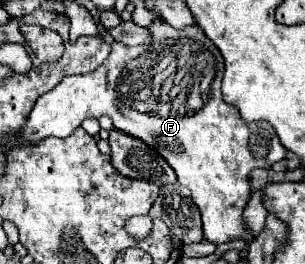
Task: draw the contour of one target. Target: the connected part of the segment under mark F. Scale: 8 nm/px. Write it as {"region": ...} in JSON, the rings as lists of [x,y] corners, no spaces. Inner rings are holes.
{"region":[[[156,19],[148,25],[148,43],[128,47],[120,41],[112,43],[108,59],[90,73],[64,77],[52,91],[38,97],[28,123],[22,129],[22,139],[36,143],[46,137],[68,137],[80,123],[90,117],[108,115],[118,131],[134,135],[136,139],[156,147],[156,151],[174,169],[178,181],[192,191],[192,201],[198,205],[204,223],[204,239],[212,243],[226,243],[230,239],[252,241],[242,221],[242,211],[250,195],[248,173],[256,167],[270,169],[272,163],[282,161],[286,149],[282,147],[276,131],[268,123],[246,123],[238,109],[222,101],[220,81],[224,73],[224,59],[216,45],[196,25],[174,29],[172,25]]]}

